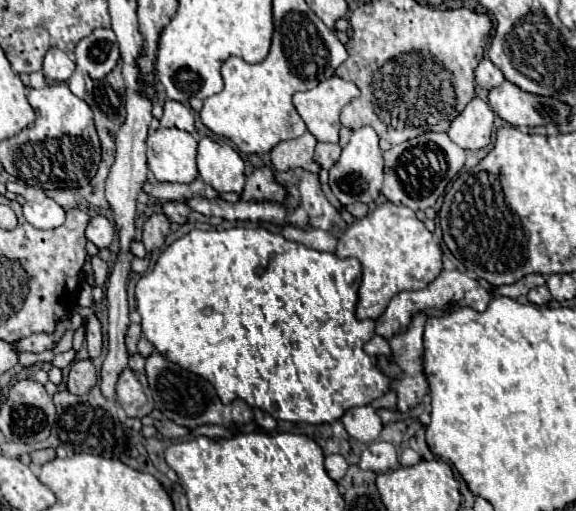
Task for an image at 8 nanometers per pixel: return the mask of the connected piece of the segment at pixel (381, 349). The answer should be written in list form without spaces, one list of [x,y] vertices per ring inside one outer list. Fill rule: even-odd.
[[[375,335],[370,341],[364,345],[364,351],[370,357],[379,355],[390,356],[391,350],[387,344],[387,340],[381,336]]]

